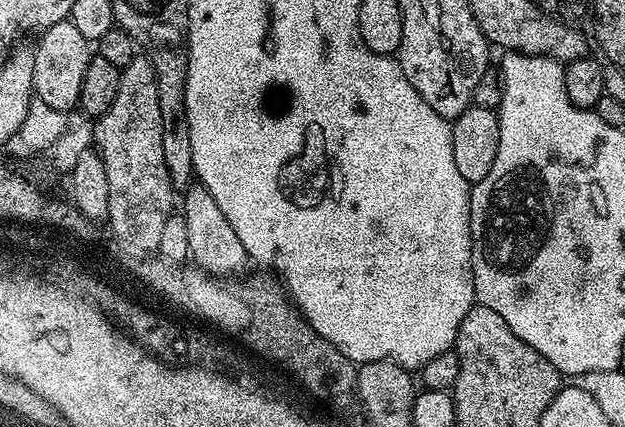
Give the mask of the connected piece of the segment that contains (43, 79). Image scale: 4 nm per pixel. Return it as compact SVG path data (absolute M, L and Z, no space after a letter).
M71 19L63 20L54 26L43 29L39 33L38 39L40 41L34 44L34 82L32 83L35 99L46 102L46 106L50 106L59 112L71 113L71 108L75 109L80 102L82 78L86 78L86 66L90 66L92 61L94 55L93 45L86 38L82 38L78 26L74 26Z

